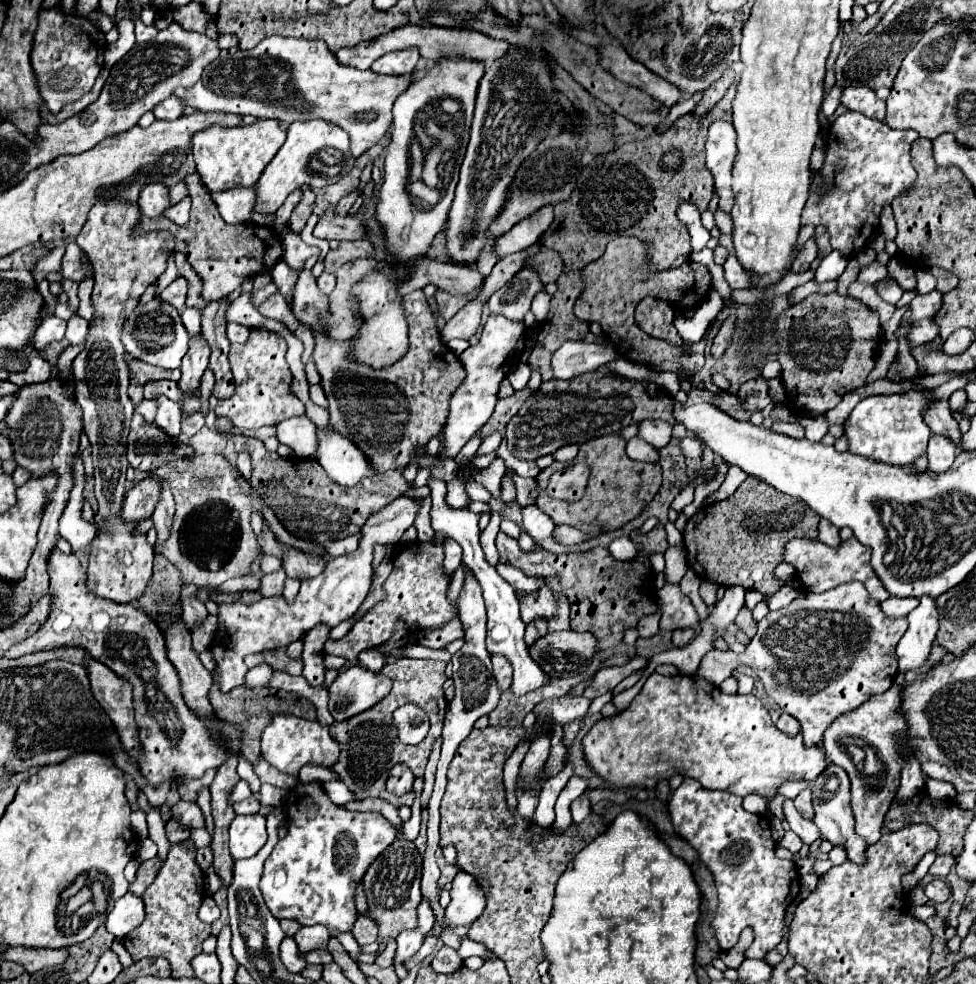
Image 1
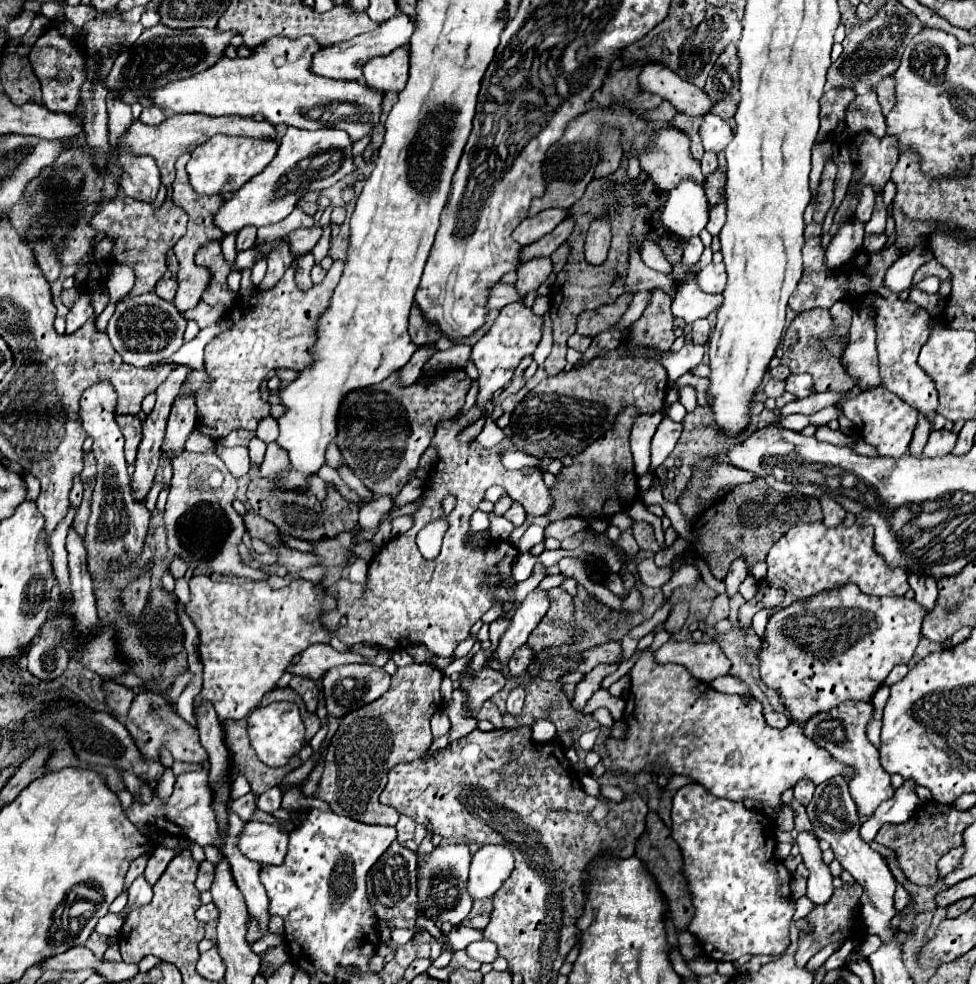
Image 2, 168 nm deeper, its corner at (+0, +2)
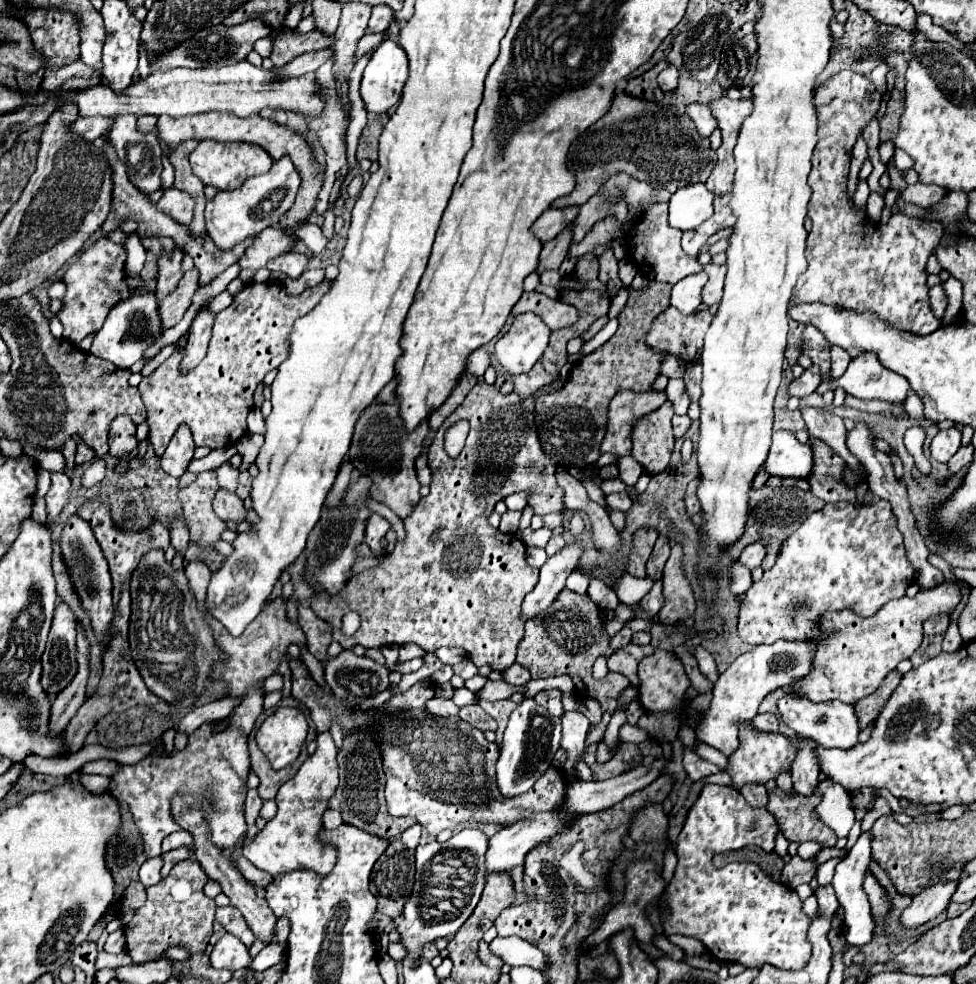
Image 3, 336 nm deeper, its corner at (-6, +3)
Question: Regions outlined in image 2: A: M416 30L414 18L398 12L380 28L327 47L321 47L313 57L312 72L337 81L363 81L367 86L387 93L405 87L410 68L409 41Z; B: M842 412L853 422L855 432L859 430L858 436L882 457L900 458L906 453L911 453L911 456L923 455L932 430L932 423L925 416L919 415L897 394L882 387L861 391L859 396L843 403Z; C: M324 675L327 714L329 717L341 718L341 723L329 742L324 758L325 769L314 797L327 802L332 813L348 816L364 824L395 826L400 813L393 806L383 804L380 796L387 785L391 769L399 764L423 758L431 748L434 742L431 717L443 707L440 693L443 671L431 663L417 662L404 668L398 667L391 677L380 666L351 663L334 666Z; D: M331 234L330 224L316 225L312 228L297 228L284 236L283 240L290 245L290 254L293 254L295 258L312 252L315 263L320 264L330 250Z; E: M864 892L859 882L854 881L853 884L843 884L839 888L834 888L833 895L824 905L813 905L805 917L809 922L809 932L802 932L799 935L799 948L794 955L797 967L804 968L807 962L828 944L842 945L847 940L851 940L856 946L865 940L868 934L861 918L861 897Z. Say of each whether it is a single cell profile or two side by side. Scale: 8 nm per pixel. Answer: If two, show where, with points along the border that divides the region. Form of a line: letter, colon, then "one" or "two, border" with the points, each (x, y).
A: two, border (407, 47), (400, 46), (386, 55), (373, 57), (361, 69), (363, 80)
B: two, border (919, 415), (910, 439), (908, 452)
C: two, border (392, 677), (389, 687), (379, 697), (359, 708), (352, 709), (341, 718)
D: two, border (322, 226), (322, 236), (312, 247), (311, 251)
E: one

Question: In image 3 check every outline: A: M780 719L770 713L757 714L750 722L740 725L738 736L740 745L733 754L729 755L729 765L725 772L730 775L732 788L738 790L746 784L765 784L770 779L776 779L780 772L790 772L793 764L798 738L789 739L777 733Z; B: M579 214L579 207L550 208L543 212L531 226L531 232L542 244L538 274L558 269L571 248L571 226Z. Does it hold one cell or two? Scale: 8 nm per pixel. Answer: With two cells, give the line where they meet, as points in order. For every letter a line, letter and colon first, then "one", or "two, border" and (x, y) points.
A: two, border (750, 722), (752, 728), (762, 732), (777, 733)
B: two, border (572, 223), (570, 222), (551, 240), (547, 240), (542, 244)

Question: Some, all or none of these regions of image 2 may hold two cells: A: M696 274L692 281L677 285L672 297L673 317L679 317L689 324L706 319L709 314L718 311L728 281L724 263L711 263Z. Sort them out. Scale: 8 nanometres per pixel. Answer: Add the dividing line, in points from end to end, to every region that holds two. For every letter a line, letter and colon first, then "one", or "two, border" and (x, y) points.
A: two, border (696, 278), (696, 285), (702, 291), (721, 293)

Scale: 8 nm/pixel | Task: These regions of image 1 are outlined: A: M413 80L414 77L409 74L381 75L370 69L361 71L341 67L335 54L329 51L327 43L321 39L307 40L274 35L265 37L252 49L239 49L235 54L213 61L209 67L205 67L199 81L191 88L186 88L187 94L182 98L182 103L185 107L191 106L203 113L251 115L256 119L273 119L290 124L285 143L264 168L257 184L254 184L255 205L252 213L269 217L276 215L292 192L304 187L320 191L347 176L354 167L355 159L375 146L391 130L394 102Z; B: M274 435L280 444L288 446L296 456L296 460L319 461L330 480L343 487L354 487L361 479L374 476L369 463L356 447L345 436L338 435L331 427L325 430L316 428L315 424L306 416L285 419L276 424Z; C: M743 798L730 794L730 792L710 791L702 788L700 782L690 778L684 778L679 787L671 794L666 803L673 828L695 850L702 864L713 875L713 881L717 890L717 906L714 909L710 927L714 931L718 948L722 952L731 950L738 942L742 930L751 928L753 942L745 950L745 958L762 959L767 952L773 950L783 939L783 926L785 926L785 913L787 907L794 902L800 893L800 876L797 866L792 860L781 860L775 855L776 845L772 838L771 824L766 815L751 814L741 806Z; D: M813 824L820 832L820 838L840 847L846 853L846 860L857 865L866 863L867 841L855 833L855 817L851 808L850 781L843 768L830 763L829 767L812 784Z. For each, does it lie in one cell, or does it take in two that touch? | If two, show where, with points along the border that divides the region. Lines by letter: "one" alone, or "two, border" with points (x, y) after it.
A: two, border (290, 124), (308, 119), (321, 119), (340, 127), (349, 137), (349, 150), (355, 158)
B: two, border (318, 429), (316, 431), (317, 448), (315, 453), (317, 459)
C: one
D: one

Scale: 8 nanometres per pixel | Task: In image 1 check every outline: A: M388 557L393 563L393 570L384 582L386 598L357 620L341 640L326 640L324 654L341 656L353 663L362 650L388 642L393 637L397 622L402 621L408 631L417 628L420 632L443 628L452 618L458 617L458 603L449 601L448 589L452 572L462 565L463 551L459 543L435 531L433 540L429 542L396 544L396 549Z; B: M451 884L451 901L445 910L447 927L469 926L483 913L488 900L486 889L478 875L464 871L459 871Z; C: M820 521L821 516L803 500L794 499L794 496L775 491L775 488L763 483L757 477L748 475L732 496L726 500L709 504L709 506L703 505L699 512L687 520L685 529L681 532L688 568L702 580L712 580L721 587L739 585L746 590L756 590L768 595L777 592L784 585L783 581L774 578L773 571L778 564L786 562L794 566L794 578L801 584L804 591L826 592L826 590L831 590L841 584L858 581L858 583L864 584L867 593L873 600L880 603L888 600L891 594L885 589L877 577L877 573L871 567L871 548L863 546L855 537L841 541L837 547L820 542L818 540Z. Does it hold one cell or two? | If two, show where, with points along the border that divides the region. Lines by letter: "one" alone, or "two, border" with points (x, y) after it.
A: two, border (447, 536), (443, 542), (444, 555), (442, 566), (450, 574)
B: one
C: two, border (817, 539), (807, 536), (793, 536), (781, 549), (782, 561)

